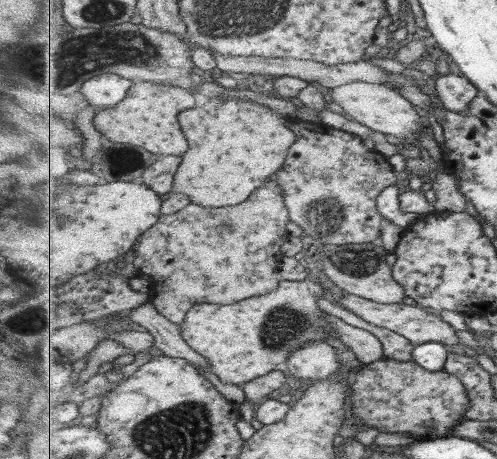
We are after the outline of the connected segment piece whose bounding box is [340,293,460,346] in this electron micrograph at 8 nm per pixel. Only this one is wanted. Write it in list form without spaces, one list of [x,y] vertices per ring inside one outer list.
[[[343,293],[340,297],[340,304],[371,325],[382,327],[383,329],[405,336],[415,346],[426,344],[427,342],[437,342],[451,346],[460,344],[455,328],[451,328],[449,324],[445,324],[441,320],[441,316],[434,316],[433,313],[425,311],[421,306],[402,302],[383,304],[382,302],[367,300],[366,298],[349,293]]]

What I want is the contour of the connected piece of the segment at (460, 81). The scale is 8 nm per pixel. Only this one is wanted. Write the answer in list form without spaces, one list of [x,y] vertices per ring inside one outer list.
[[[444,70],[435,81],[435,90],[444,107],[459,114],[467,114],[469,104],[475,100],[477,95],[481,94],[477,85],[467,77]]]

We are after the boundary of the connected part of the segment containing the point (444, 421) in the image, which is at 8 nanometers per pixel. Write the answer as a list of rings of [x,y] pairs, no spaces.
[[[381,359],[361,365],[349,391],[354,416],[380,432],[399,432],[423,441],[443,438],[466,418],[471,397],[458,376],[445,370],[431,372],[414,360]]]

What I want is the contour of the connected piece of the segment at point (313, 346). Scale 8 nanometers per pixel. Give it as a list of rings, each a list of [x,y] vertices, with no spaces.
[[[315,340],[315,343],[309,343],[295,351],[287,361],[287,366],[290,374],[303,382],[329,380],[342,367],[336,349],[321,340]]]

